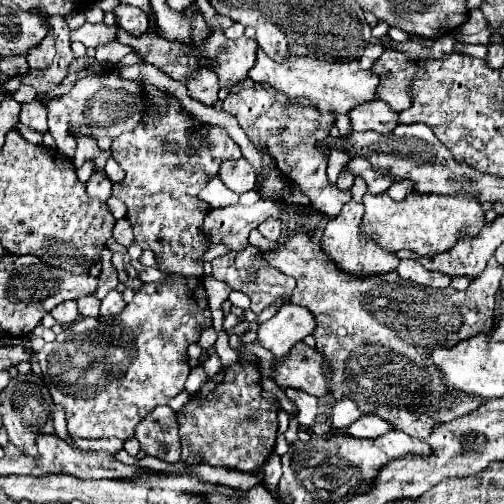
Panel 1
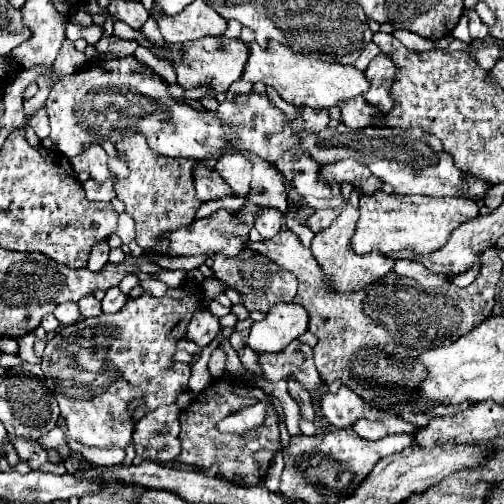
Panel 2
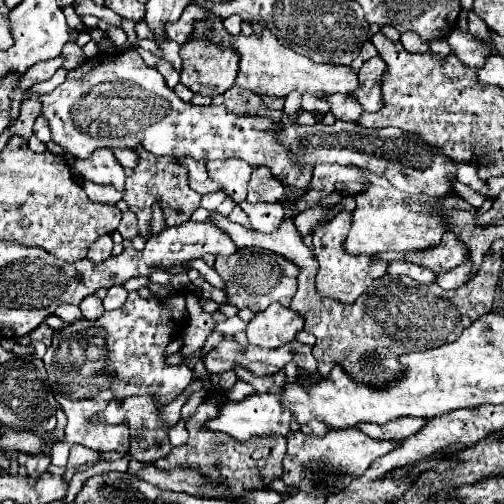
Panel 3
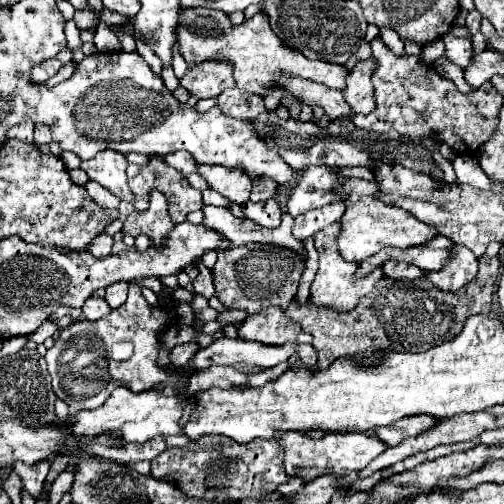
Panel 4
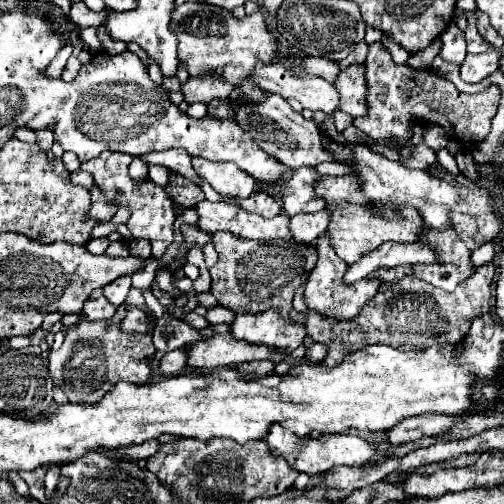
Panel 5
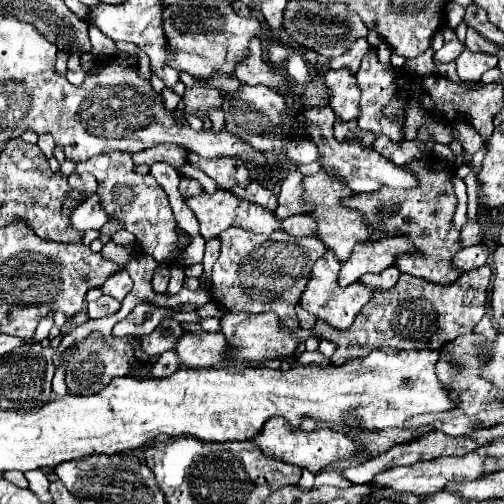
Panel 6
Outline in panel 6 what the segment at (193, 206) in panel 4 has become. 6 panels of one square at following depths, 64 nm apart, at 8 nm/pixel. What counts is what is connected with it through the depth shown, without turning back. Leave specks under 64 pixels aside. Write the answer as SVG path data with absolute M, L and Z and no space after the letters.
M181 176L179 191L183 198L190 198L202 192L202 187L199 182L187 176Z

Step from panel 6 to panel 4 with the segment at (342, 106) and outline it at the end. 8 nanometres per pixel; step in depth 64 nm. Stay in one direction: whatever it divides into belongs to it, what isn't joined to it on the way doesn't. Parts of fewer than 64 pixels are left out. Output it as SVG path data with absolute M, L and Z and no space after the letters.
M368 58L348 74L348 88L344 88L344 98L352 104L354 114L370 114L376 108L372 74L376 70L376 60Z

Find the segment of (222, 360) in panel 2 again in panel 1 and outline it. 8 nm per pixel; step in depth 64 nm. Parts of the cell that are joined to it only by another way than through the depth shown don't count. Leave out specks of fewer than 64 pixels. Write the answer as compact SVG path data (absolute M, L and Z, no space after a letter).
M210 354L206 360L204 360L204 372L208 374L208 376L214 376L216 372L220 372L222 370L222 364L220 364L220 358L216 356L216 354Z

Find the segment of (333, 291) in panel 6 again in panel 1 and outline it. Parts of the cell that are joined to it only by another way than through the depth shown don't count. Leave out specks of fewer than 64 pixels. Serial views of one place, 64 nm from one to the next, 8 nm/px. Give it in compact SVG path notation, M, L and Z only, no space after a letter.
M350 200L348 204L344 204L342 212L332 218L328 222L328 226L324 228L324 236L322 236L322 250L334 258L336 266L342 268L344 272L352 274L352 276L372 276L372 274L380 274L380 272L390 272L398 268L398 258L392 252L386 252L384 248L376 246L374 242L366 242L364 246L360 246L360 224L362 224L362 216L364 216L364 204L358 204L354 200Z

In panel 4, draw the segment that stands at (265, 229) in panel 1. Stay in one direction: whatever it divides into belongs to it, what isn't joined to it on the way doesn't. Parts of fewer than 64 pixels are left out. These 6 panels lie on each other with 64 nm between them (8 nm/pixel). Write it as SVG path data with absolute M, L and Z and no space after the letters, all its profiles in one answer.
M266 200L266 202L246 202L242 206L242 212L246 214L248 220L252 220L254 224L262 226L262 228L276 228L280 226L280 218L282 218L282 208L276 200Z

